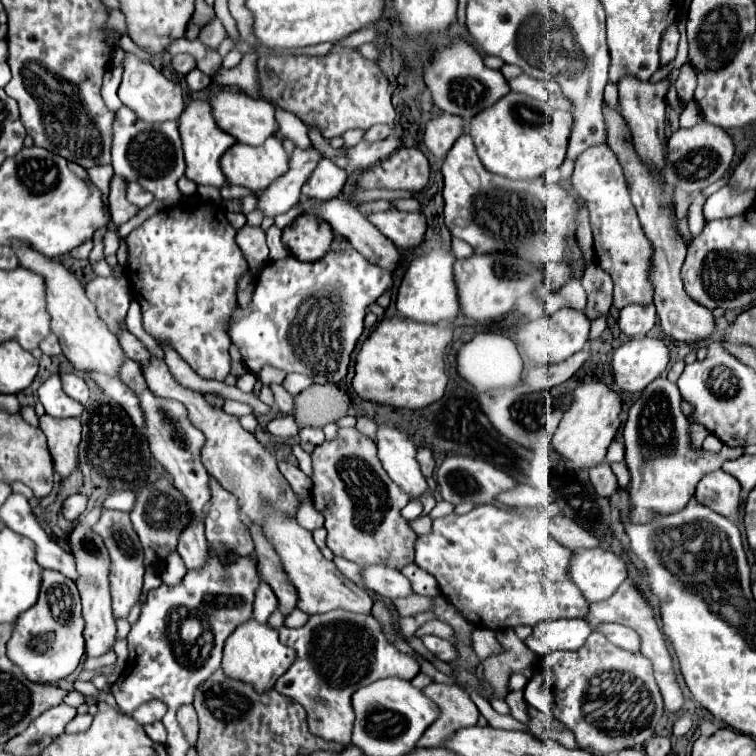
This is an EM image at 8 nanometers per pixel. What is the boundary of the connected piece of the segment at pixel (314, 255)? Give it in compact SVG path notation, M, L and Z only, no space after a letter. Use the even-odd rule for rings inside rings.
M301 214L283 228L281 240L297 260L317 262L331 248L333 230L319 216Z

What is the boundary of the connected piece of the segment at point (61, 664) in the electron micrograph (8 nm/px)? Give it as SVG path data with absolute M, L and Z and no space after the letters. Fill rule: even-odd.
M45 570L41 596L33 608L17 618L13 636L7 642L7 656L31 682L53 684L67 678L79 666L85 654L85 642L81 638L83 626L85 622L81 620L81 600L75 582L61 576L59 572Z

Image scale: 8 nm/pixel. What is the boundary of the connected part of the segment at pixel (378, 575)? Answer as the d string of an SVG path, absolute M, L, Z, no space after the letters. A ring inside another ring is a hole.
M379 564L379 566L363 568L363 578L371 592L375 592L387 600L405 598L405 596L413 594L411 582L401 574L401 570L395 570L389 566Z

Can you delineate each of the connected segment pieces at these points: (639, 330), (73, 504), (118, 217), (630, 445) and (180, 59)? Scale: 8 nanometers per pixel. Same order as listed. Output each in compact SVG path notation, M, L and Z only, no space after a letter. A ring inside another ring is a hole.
M629 304L621 310L619 316L619 328L623 334L639 338L647 336L651 328L655 326L655 306L653 304Z
M75 494L75 496L69 496L65 502L63 502L63 516L69 520L69 522L75 522L87 508L87 496L85 494Z
M113 176L111 178L111 186L109 186L109 204L111 204L111 214L113 214L113 222L119 226L123 222L127 222L129 218L133 218L141 208L137 208L135 204L131 204L125 198L125 190L127 190L127 180L123 176Z
M657 378L643 390L641 398L629 408L629 418L623 428L625 440L625 464L631 474L629 506L631 520L635 524L647 524L653 516L675 514L687 506L693 496L693 488L701 476L721 468L723 462L735 460L743 454L743 448L723 446L721 452L695 450L689 438L689 418L681 412L679 388L667 378Z
M177 54L171 62L171 68L179 74L179 76L185 76L189 70L195 68L195 58L191 56L191 68L189 68L189 54Z

